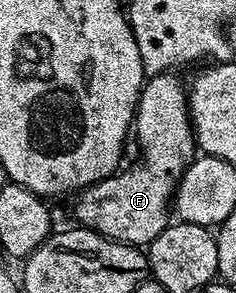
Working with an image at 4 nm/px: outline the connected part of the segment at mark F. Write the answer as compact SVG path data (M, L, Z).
M170 71L159 76L150 77L144 83L143 92L139 96L138 115L143 116L143 129L139 132L139 140L143 143L143 164L135 164L128 172L116 171L114 176L105 178L96 184L88 184L78 193L79 201L75 204L75 216L84 228L92 228L110 240L120 240L122 244L146 246L155 241L157 234L167 229L169 223L169 209L173 204L175 188L183 171L197 155L195 132L191 129L191 114L187 110L187 92L185 84Z

